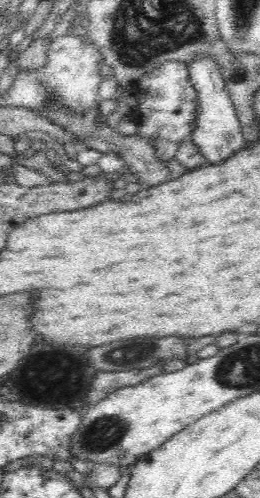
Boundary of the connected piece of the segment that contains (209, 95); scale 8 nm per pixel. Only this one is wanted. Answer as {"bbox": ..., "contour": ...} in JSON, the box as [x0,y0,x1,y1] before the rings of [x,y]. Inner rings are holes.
{"bbox":[189,55,244,167],"contour":[[[200,55],[189,65],[189,79],[197,92],[199,102],[191,139],[205,158],[203,167],[226,162],[243,148],[244,136],[231,96],[227,93],[227,81],[222,75],[221,67],[211,55]]]}

